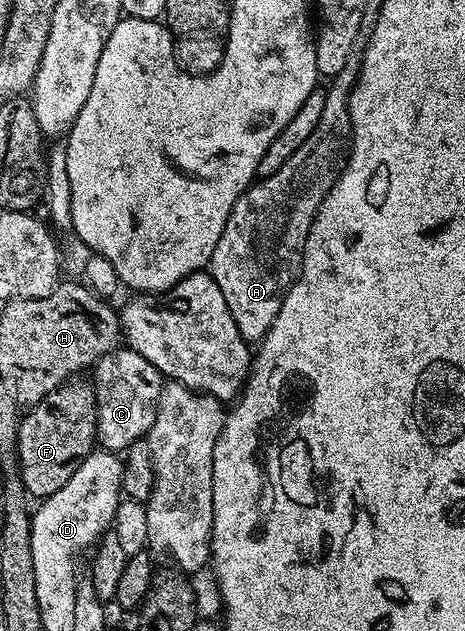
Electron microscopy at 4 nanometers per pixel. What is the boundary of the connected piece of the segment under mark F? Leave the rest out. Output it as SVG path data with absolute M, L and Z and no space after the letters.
M76 383L60 386L21 418L16 449L19 451L21 477L31 498L43 499L58 491L95 448L95 390L91 386L72 384Z

